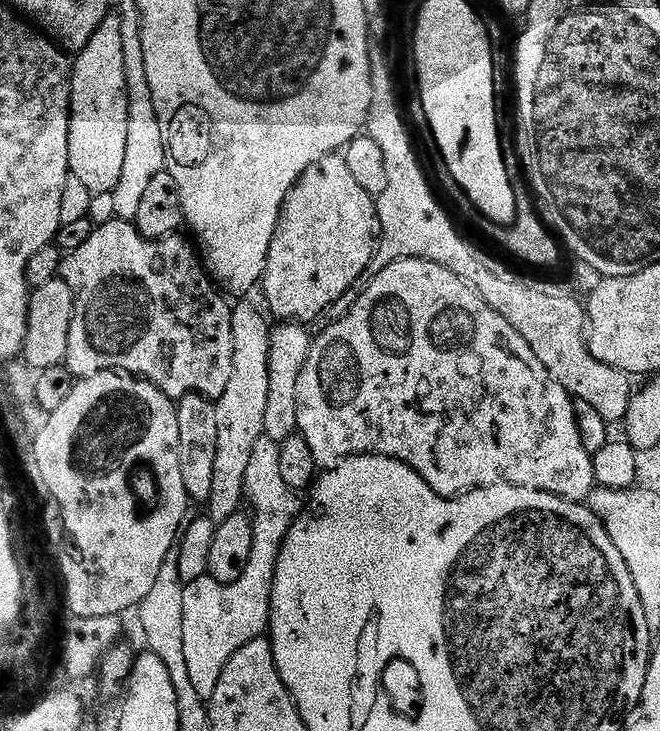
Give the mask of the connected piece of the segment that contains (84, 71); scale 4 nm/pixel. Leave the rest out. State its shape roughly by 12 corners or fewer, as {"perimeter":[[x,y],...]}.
{"perimeter":[[110,14],[75,53],[68,171],[93,194],[122,178],[128,87]]}

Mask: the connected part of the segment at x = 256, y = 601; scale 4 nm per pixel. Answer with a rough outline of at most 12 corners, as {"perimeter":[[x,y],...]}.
{"perimeter":[[261,438],[244,494],[242,578],[184,586],[191,685],[212,699],[226,662],[268,632],[278,554],[300,514]]}

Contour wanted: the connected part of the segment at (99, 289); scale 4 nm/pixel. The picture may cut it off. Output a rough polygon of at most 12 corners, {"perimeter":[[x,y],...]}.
{"perimeter":[[135,223],[63,257],[73,377],[226,394],[233,305]]}

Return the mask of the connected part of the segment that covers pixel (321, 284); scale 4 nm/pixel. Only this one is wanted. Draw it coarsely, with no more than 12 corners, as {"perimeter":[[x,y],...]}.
{"perimeter":[[343,154],[286,194],[264,263],[280,322],[311,325],[368,272],[377,201]]}

